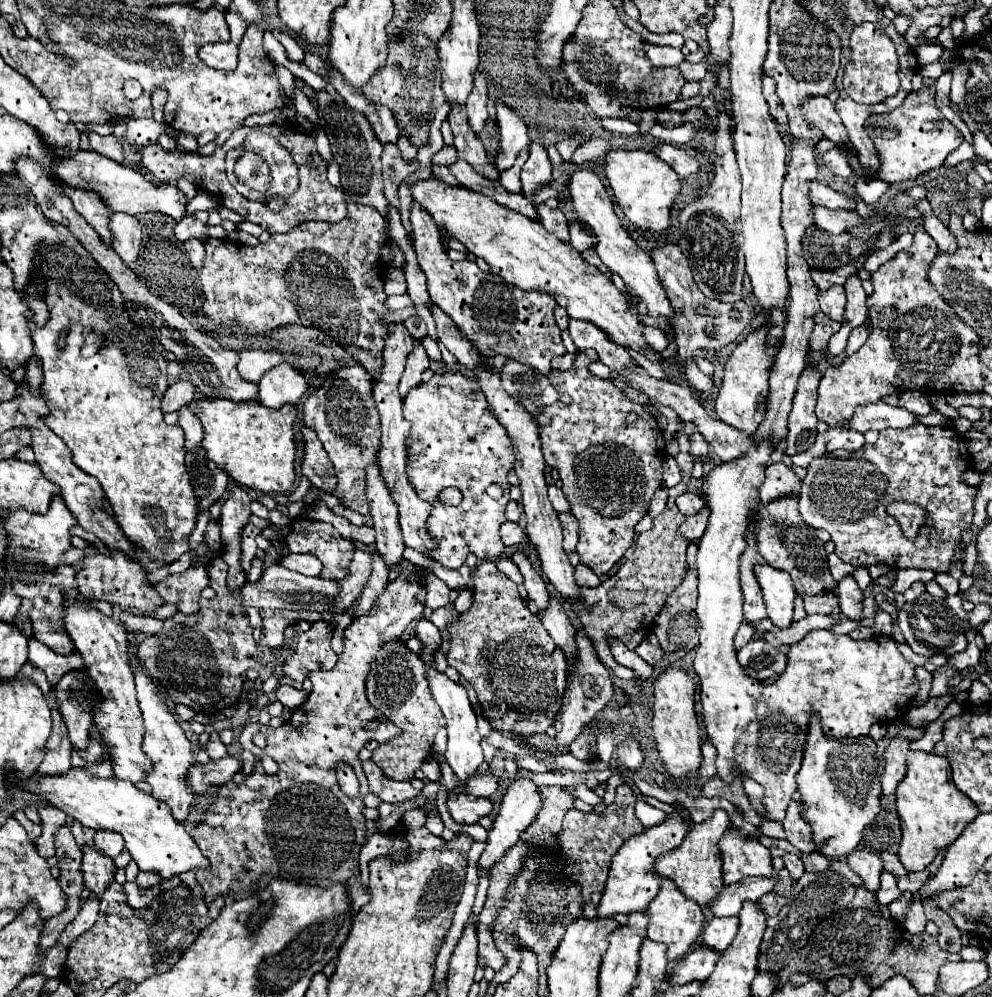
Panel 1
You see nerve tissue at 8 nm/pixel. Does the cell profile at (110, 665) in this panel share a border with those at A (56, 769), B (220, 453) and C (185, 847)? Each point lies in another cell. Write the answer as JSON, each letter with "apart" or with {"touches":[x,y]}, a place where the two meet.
{"A":"apart","B":"apart","C":{"touches":[124,779]}}

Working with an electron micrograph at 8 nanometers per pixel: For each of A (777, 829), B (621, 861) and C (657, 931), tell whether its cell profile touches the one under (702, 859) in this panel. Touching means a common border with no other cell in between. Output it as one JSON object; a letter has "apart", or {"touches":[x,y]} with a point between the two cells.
{"A":"apart","B":{"touches":[666,853]},"C":{"touches":[681,892]}}

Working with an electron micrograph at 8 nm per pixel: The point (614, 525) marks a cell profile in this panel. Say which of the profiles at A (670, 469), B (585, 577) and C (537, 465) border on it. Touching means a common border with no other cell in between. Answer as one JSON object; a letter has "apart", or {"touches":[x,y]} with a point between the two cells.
{"A":{"touches":[662,470]},"B":{"touches":[590,568]},"C":{"touches":[540,441]}}

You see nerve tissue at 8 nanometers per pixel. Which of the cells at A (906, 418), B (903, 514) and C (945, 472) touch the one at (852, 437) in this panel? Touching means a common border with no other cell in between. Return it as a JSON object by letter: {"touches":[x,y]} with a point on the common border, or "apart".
{"A":{"touches":[856,430]},"B":"apart","C":{"touches":[833,450]}}

